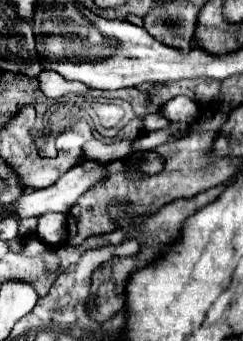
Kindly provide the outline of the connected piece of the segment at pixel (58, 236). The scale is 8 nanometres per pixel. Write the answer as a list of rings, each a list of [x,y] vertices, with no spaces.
[[[59,213],[41,215],[37,223],[37,235],[41,241],[49,245],[63,243],[63,239],[67,239],[67,215]]]

